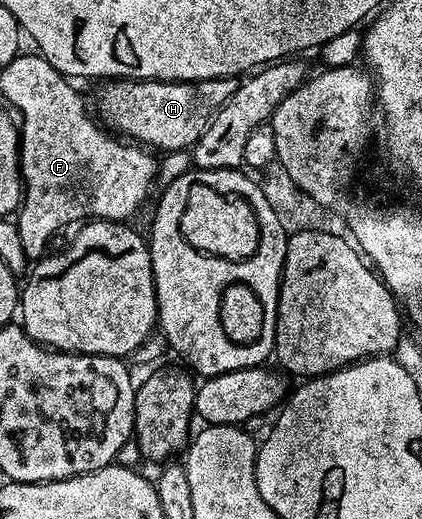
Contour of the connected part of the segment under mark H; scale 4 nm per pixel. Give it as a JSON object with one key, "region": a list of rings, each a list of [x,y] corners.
{"region":[[[236,77],[198,82],[113,80],[106,85],[109,87],[97,102],[101,109],[100,121],[110,131],[154,151],[188,151],[200,140],[203,132],[207,132],[217,113],[224,108],[227,100],[231,100],[238,85]]]}

